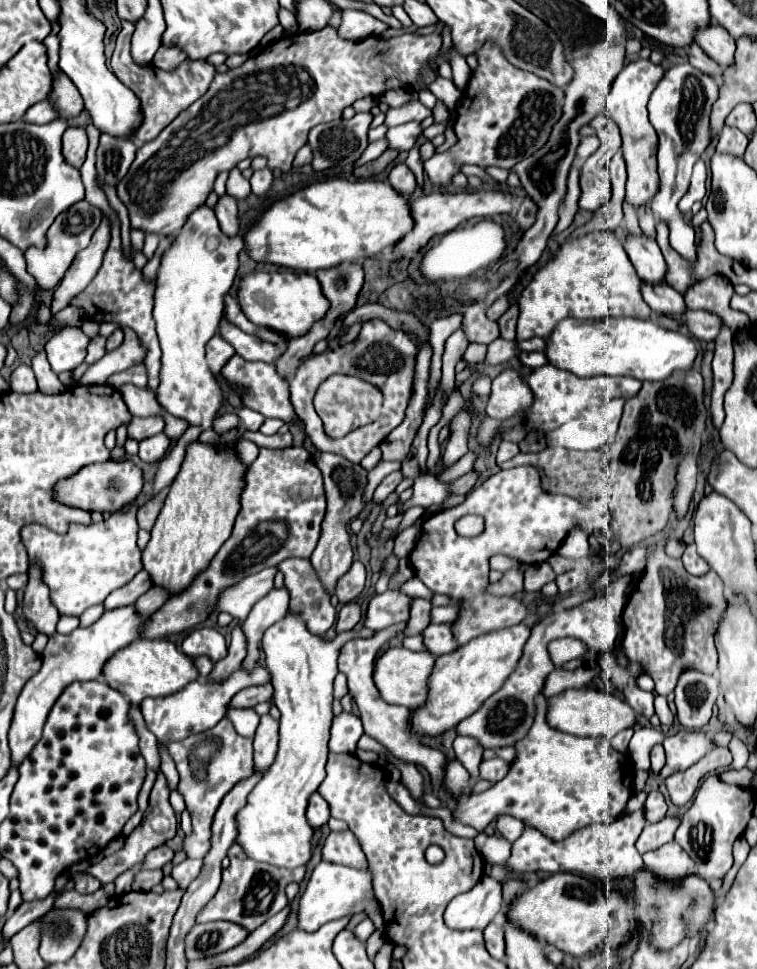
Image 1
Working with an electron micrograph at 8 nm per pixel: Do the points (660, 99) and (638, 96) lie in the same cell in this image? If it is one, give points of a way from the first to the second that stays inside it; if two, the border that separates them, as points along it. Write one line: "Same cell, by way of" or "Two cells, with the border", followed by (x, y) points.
Two cells, with the border (660, 179), (657, 164), (659, 137), (649, 120), (648, 103), (651, 94), (659, 85), (659, 82), (666, 76), (666, 71)

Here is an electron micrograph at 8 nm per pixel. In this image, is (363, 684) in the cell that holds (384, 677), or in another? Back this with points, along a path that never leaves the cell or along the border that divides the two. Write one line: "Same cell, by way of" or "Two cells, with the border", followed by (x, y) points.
Two cells, with the border (374, 662), (373, 680), (383, 700), (387, 704), (404, 706), (412, 711)

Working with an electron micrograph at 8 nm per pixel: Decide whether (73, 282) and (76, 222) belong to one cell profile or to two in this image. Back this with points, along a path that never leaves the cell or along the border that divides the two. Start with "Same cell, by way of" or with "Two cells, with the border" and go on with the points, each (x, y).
Two cells, with the border (56, 288), (65, 277), (65, 272), (67, 272), (73, 260), (77, 257), (77, 254), (89, 245), (95, 230), (101, 223), (104, 211)

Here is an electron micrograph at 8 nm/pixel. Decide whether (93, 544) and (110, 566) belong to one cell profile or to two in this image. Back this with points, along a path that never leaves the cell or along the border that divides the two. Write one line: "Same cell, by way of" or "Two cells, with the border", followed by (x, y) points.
Same cell, by way of (108, 551)

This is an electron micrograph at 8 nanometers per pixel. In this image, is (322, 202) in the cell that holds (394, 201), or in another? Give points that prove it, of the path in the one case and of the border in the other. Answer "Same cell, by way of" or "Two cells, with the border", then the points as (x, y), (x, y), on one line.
Same cell, by way of (335, 199)

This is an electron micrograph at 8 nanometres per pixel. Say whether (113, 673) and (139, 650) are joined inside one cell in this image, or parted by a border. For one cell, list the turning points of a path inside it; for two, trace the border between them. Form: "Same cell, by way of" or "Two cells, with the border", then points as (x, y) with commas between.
Same cell, by way of (122, 662)

